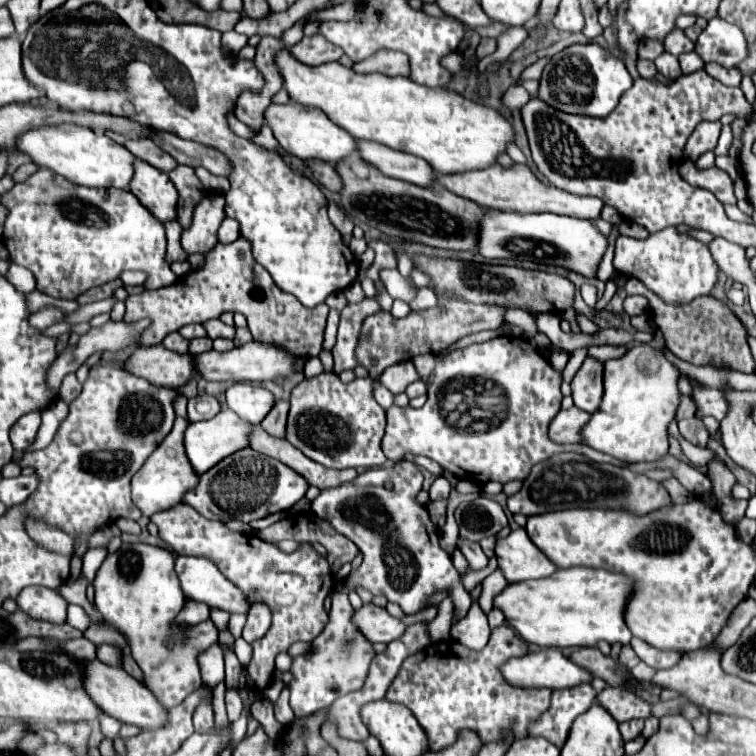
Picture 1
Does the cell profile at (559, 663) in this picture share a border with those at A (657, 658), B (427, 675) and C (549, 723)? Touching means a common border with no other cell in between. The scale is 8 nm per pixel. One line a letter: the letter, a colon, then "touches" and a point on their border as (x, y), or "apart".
A: apart
B: touches (505, 661)
C: touches (570, 687)

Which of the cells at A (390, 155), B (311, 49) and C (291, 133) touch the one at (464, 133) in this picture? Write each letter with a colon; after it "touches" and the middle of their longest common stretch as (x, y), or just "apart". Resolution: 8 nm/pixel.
A: touches (399, 151)
B: touches (306, 63)
C: touches (327, 117)

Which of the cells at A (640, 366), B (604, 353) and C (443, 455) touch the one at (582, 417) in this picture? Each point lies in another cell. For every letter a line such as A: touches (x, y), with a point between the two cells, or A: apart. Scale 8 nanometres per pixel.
A: touches (583, 428)
B: apart
C: touches (556, 441)

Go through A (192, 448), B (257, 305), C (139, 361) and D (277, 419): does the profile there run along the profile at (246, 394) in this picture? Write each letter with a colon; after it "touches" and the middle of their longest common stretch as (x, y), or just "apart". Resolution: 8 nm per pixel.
A: touches (239, 415)
B: apart
C: apart
D: touches (268, 413)

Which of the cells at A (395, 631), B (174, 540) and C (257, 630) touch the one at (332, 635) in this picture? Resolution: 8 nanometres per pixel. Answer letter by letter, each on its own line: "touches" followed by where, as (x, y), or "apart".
A: touches (359, 630)
B: touches (323, 628)
C: apart

